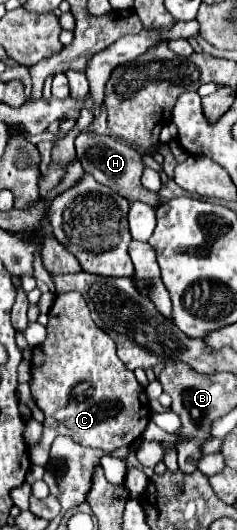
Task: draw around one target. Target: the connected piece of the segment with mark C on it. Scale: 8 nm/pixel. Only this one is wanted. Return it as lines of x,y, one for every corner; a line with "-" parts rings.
77,293
57,295
47,323
47,339
45,345
37,345
33,349
33,367
31,367
31,393
35,397
37,407
45,415
43,435
35,447
31,447
31,461
37,465
47,463
47,451
57,435
67,435
83,447
103,449
105,453
131,445
139,439
151,419
151,407
145,395
145,389
137,383
135,375
121,363
115,353
115,343
101,331
89,313
85,299

